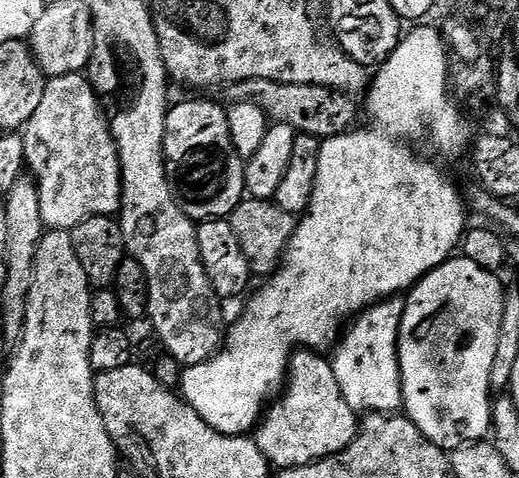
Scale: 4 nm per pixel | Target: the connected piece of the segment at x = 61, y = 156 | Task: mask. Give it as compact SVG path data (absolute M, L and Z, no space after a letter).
M83 73L67 74L51 79L42 92L42 104L34 116L24 125L26 152L24 165L27 173L36 179L38 201L42 204L42 220L48 230L71 232L82 220L94 216L107 218L120 212L120 161L116 151L116 141L108 127L108 119L100 105L100 98L94 92L91 82Z

